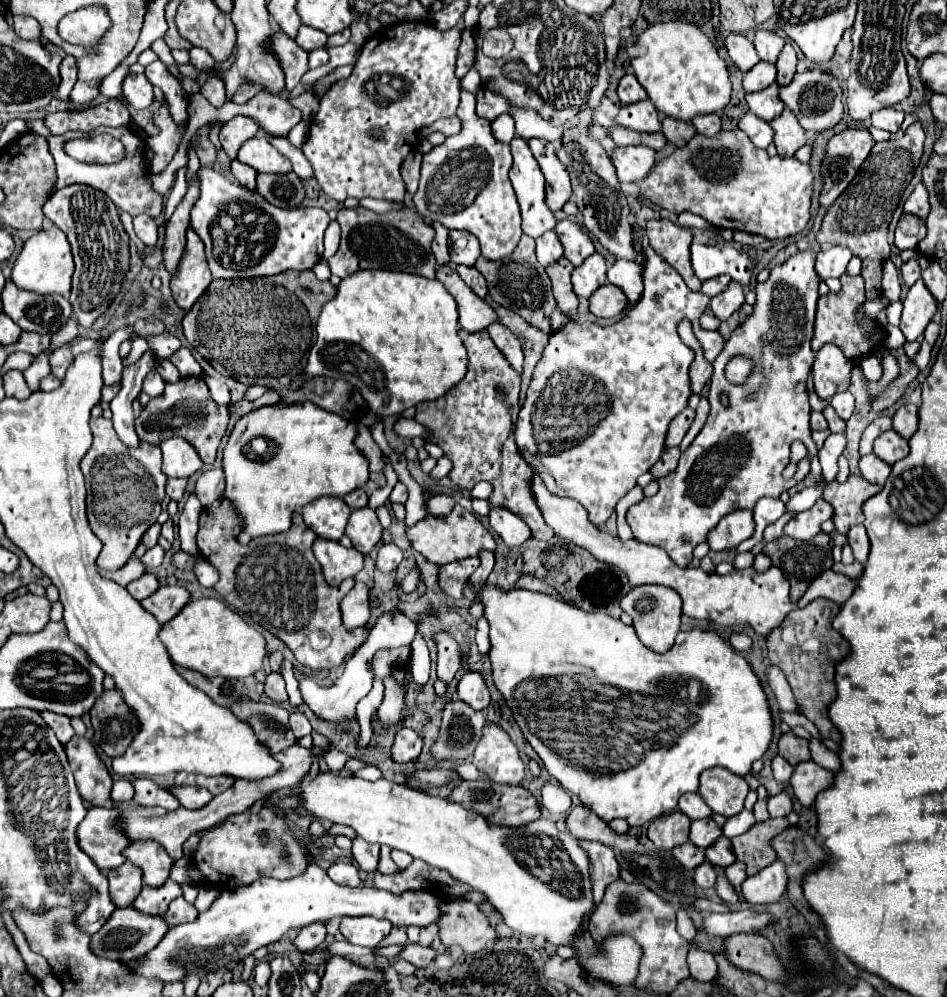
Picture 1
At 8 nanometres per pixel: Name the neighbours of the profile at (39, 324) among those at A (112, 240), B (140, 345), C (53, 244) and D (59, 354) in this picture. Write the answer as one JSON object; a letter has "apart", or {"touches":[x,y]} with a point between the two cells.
{"A":{"touches":[70,304]},"B":"apart","C":{"touches":[36,291]},"D":"apart"}

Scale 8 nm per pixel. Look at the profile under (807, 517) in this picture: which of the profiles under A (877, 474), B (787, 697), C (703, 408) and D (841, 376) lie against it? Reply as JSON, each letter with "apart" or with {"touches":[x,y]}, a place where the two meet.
{"A":"apart","B":"apart","C":"apart","D":"apart"}

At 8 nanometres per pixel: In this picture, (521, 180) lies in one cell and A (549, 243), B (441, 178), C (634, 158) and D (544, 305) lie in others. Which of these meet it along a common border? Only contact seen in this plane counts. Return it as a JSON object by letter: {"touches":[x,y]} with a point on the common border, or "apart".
{"A":{"touches":[544,233]},"B":{"touches":[513,188]},"C":"apart","D":{"touches":[529,235]}}

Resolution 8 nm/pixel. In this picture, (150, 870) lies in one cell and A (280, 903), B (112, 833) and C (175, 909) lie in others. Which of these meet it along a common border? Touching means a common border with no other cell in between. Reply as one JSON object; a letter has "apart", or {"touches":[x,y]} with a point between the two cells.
{"A":"apart","B":{"touches":[123,850]},"C":"apart"}

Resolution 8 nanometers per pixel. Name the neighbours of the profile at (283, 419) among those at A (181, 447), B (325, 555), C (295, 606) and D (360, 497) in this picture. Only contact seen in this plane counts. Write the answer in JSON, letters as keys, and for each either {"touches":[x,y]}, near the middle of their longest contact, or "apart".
{"A":"apart","B":"apart","C":{"touches":[243,523]},"D":{"touches":[351,491]}}

